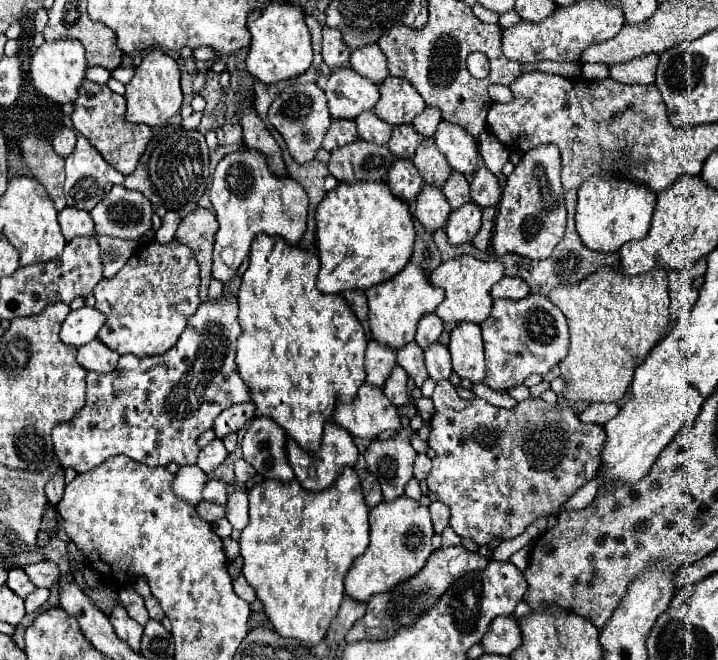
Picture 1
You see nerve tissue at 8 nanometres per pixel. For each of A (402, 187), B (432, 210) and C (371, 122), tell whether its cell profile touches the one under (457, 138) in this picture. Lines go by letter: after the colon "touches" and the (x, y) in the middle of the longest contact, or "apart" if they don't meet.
A: apart
B: apart
C: apart

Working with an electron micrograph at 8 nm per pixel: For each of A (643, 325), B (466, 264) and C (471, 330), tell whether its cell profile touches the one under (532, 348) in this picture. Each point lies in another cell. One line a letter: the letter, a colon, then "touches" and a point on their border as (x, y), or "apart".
A: touches (566, 324)
B: touches (489, 314)
C: touches (484, 353)

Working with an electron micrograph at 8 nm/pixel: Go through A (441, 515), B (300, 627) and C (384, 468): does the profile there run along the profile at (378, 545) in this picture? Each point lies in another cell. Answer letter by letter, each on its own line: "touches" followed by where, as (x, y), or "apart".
A: touches (430, 519)
B: touches (360, 555)
C: touches (393, 500)

